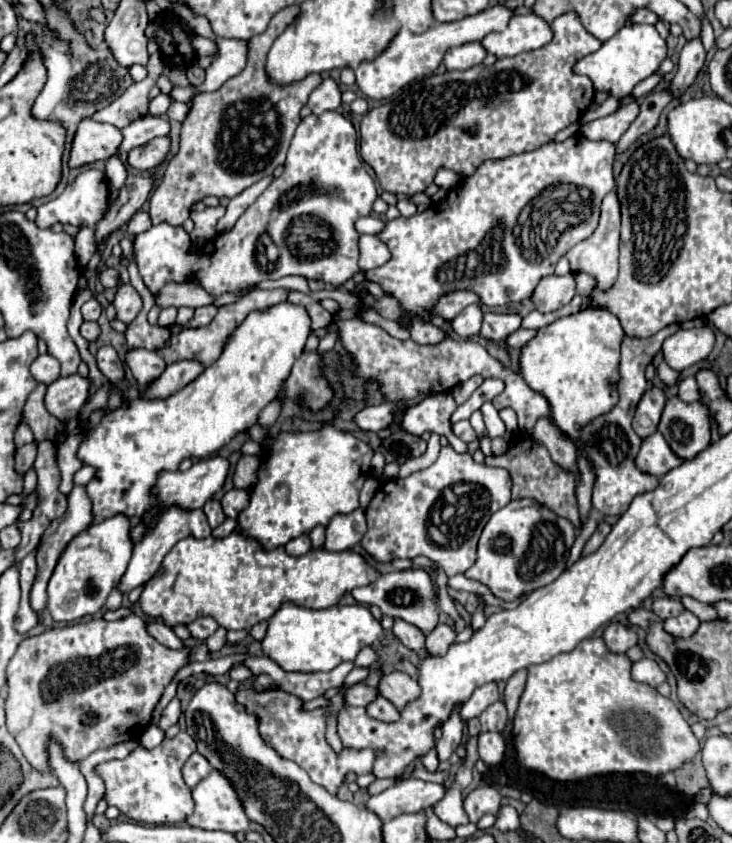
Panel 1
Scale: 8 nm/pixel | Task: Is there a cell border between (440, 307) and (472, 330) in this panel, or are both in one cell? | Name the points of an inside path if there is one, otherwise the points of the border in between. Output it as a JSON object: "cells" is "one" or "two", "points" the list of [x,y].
{"cells":"two","points":[[447,324],[449,322],[452,322],[466,307],[469,307],[470,305],[479,302]]}

